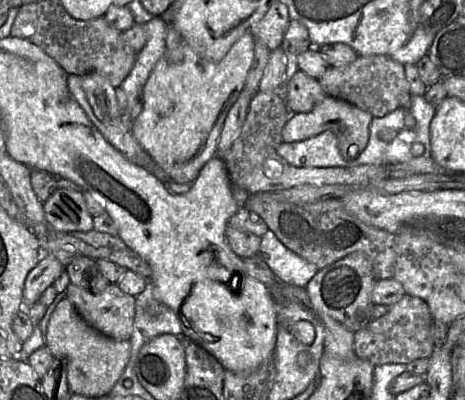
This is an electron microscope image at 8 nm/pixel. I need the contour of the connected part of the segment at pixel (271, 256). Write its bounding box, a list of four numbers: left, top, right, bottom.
[259,229,317,287]

